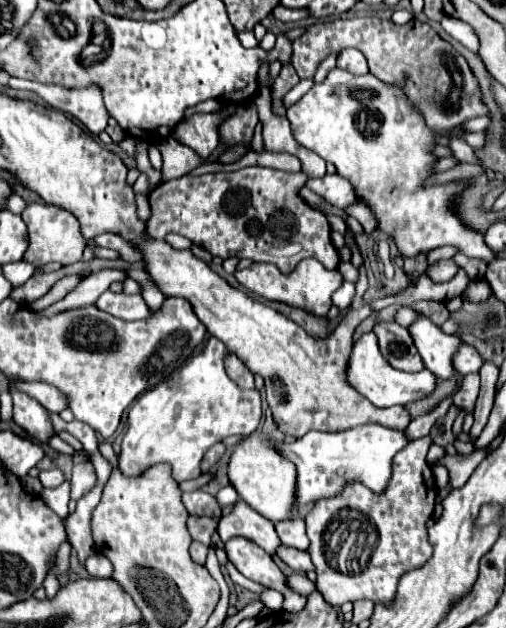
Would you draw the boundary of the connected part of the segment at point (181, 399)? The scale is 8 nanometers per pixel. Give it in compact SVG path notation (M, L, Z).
M209 335L201 351L173 371L167 381L161 381L133 401L117 461L125 477L139 477L157 463L169 463L177 483L197 479L201 475L201 459L209 447L225 437L247 437L257 431L261 423L261 395L259 391L245 391L229 379L223 367L227 355L229 349Z

